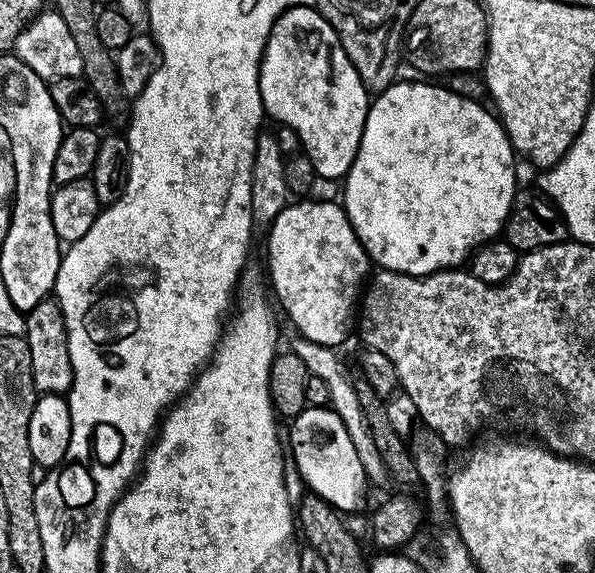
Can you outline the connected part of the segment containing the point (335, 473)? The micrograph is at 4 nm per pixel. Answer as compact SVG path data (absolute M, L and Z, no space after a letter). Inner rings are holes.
M308 406L297 417L290 419L289 426L289 458L299 469L297 474L302 485L344 515L362 511L363 493L369 489L369 483L365 468L361 468L361 456L357 456L357 448L353 448L353 440L349 440L349 432L345 432L341 416L327 406Z

